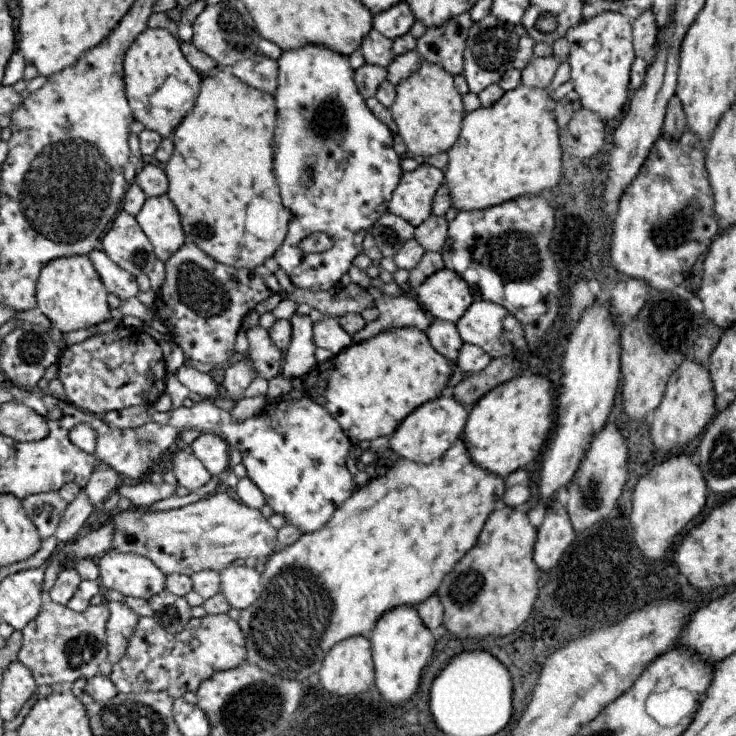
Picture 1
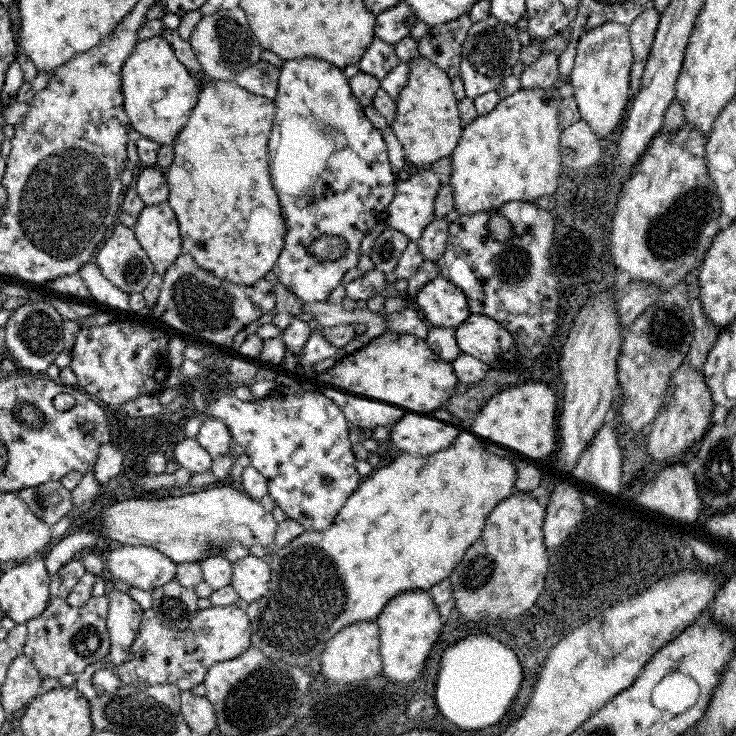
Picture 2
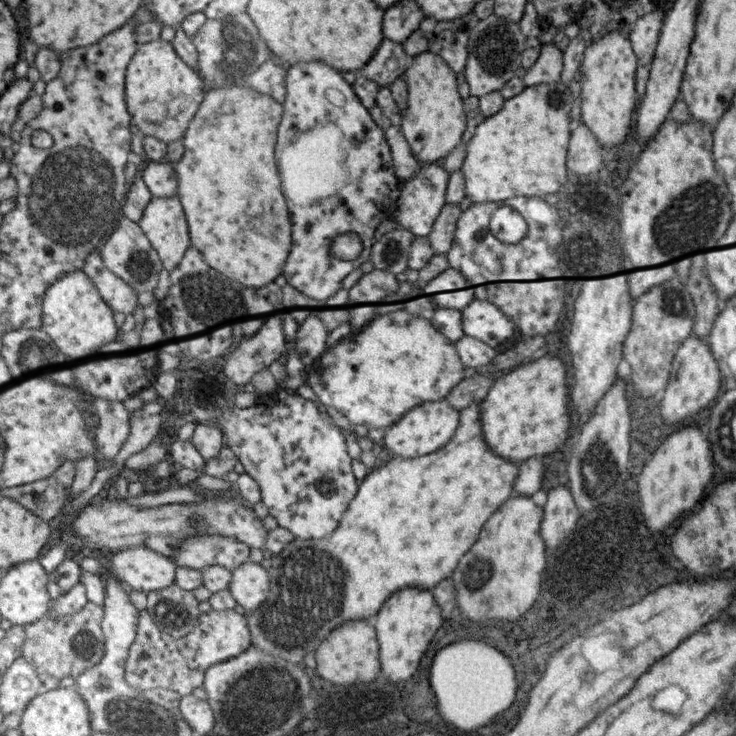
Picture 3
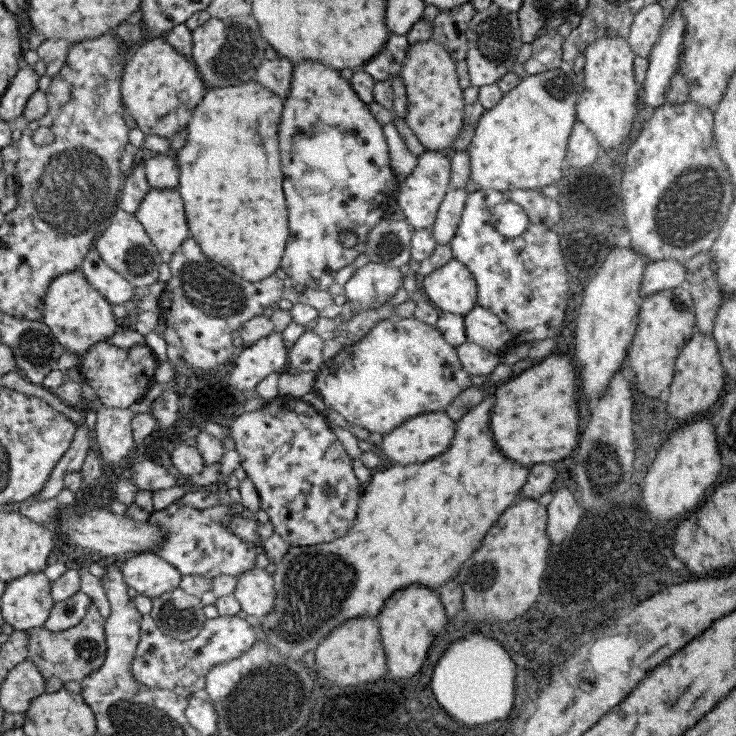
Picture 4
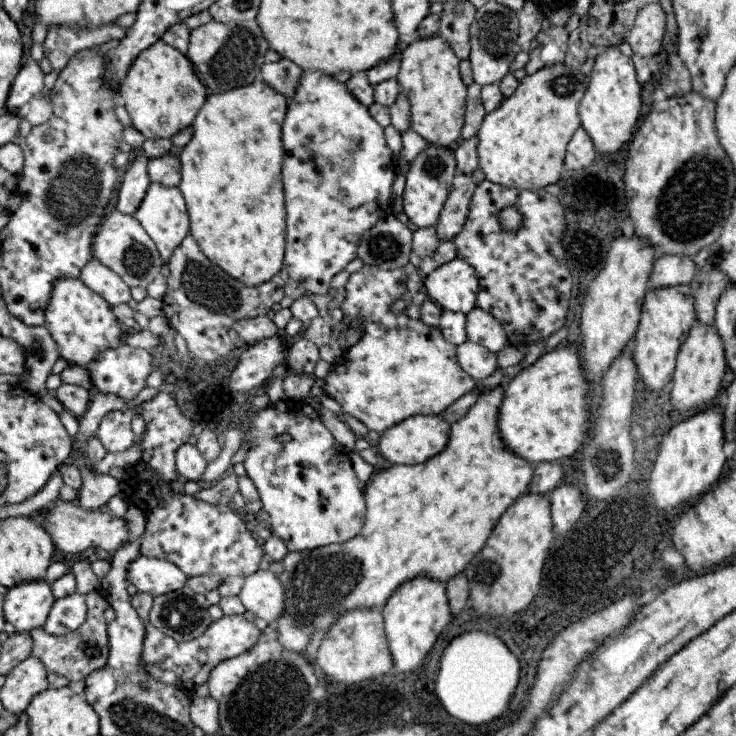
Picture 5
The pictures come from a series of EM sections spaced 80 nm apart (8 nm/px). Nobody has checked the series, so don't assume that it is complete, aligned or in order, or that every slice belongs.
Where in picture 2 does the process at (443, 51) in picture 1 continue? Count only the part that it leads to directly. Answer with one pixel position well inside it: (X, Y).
(444, 45)

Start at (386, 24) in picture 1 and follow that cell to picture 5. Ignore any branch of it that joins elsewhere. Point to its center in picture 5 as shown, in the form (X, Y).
(411, 6)

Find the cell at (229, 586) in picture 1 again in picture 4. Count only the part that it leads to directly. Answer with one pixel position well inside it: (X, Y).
(258, 594)

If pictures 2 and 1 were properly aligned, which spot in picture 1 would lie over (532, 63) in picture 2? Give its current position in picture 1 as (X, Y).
(534, 57)

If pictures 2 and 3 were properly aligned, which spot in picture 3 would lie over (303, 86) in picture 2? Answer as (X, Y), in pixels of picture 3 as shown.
(308, 86)

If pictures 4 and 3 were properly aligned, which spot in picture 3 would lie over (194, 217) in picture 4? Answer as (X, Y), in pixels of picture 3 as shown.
(196, 225)

